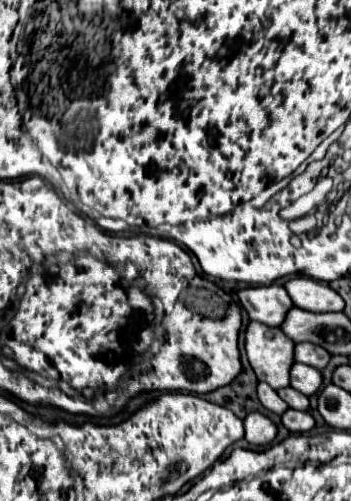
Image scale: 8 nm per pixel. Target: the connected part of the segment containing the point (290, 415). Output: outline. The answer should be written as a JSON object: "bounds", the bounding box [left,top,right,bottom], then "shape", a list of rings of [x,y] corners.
{"bounds":[282,409,314,433],"shape":[[[288,409],[282,415],[282,423],[286,429],[292,433],[306,433],[314,427],[314,417],[308,411],[298,411],[298,409]]]}

